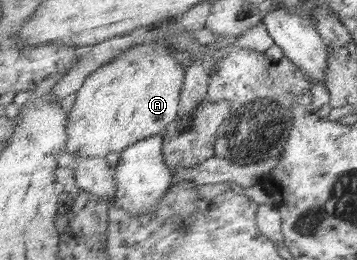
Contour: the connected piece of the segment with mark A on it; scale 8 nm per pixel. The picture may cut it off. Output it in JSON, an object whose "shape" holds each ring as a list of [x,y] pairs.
{"shape":[[[140,44],[86,78],[83,86],[77,91],[76,101],[69,112],[67,153],[77,153],[79,157],[120,154],[132,145],[161,134],[178,119],[187,67],[170,57],[169,49],[168,44]]]}

